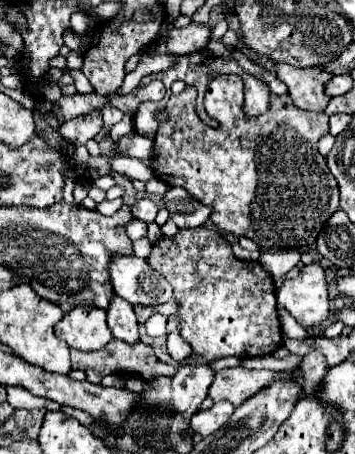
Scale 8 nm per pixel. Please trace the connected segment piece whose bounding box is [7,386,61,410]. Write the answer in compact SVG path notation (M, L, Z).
M7 388L7 402L13 408L25 408L25 410L61 410L57 402L45 400L45 398L35 398L29 390L23 388Z

